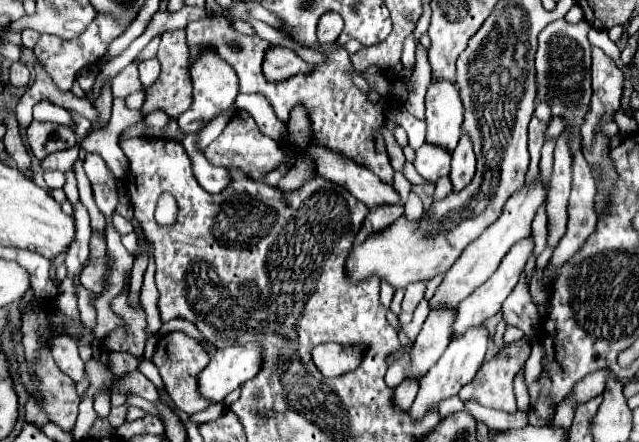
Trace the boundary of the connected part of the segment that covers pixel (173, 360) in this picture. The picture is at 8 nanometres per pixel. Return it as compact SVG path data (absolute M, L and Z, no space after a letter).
M169 332L163 336L163 340L157 342L157 348L151 356L151 362L159 368L159 374L167 386L167 394L171 396L171 400L175 402L177 410L185 412L185 414L195 414L205 410L211 402L203 402L203 398L199 398L199 388L195 384L195 374L199 374L199 370L203 370L203 364L209 362L209 354L203 352L199 348L199 344L195 342L195 338L183 334L183 332Z

